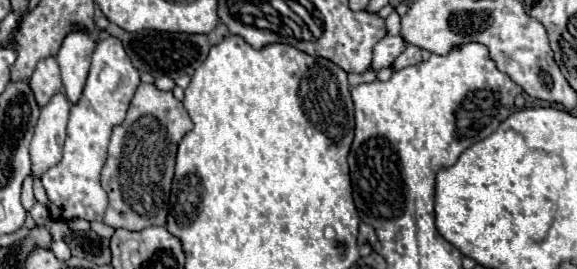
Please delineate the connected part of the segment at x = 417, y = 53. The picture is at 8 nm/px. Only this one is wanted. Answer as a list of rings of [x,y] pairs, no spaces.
[[[408,44],[408,46],[404,48],[404,52],[394,60],[392,68],[394,68],[394,70],[402,70],[402,68],[406,68],[406,66],[420,64],[420,62],[424,62],[424,60],[428,60],[428,58],[430,58],[430,52],[428,52],[428,50],[422,50],[422,48],[418,48],[418,46]]]

